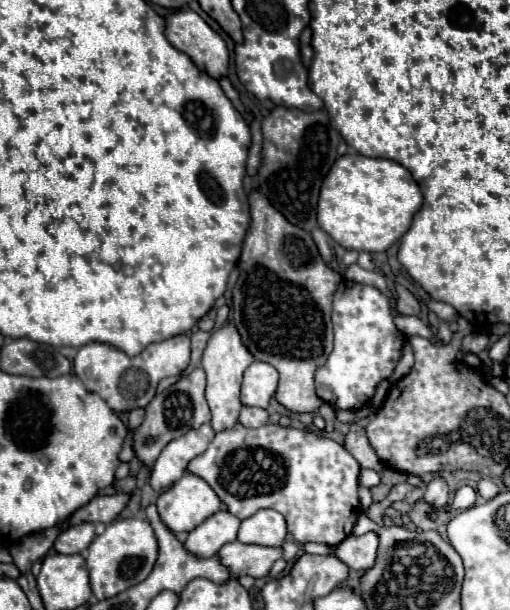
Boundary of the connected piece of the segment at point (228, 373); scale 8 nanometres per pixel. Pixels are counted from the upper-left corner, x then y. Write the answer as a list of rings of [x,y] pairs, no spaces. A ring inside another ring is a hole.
[[[232,324],[218,328],[216,332],[212,332],[206,350],[202,354],[202,368],[206,372],[206,400],[212,412],[212,428],[214,432],[220,430],[230,430],[232,426],[236,426],[238,422],[238,414],[242,408],[240,402],[240,382],[242,382],[242,374],[244,370],[250,366],[252,362],[252,354],[248,354],[248,350],[244,350],[244,344],[240,342],[240,334],[236,334],[236,328]]]

